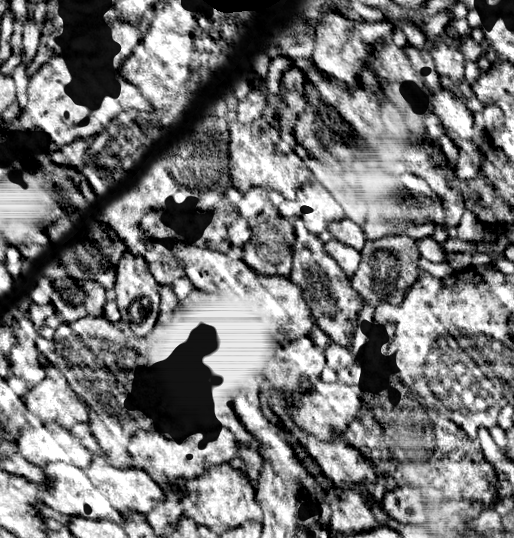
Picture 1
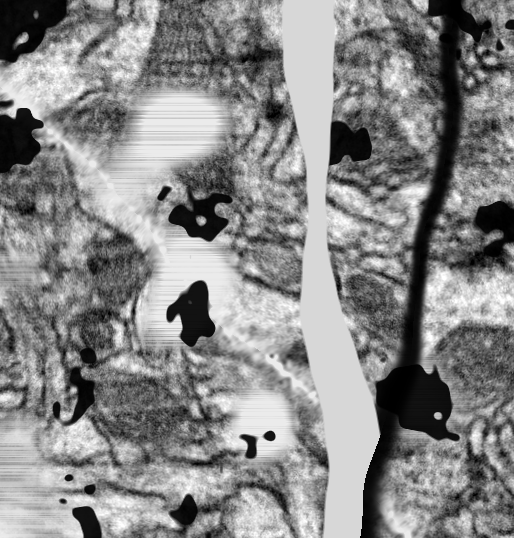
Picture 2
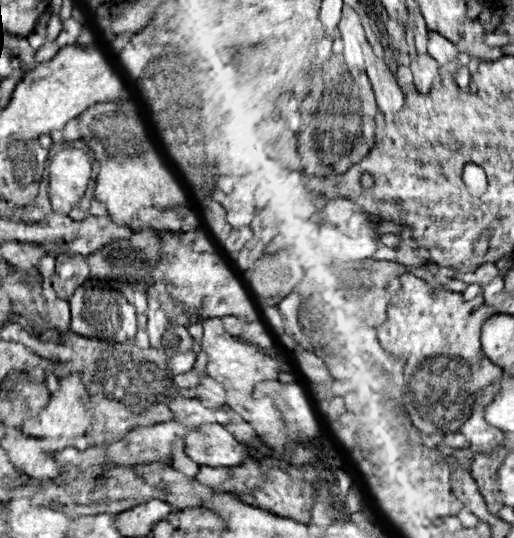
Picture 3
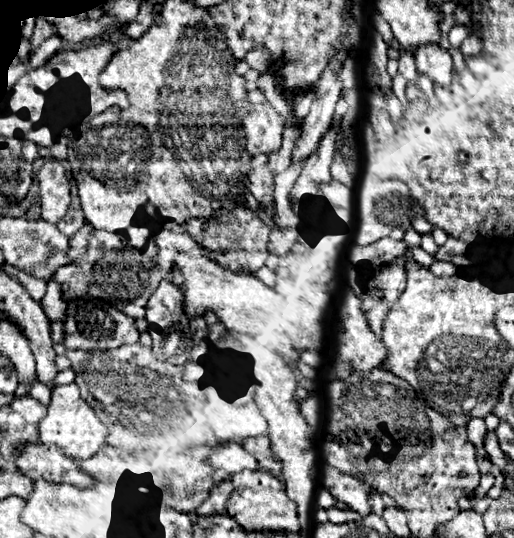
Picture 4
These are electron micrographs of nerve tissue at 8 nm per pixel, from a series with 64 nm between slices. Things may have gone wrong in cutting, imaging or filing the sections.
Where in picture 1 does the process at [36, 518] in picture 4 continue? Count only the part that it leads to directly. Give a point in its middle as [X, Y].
[106, 493]

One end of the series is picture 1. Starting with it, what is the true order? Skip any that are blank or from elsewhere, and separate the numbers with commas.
1, 2, 4, 3

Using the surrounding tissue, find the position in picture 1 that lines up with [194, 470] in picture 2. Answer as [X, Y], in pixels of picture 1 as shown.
[165, 445]

